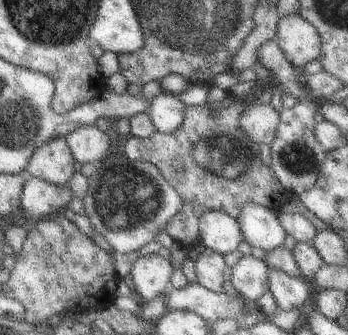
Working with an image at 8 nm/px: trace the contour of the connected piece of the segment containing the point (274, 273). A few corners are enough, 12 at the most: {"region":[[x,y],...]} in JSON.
{"region":[[268,268],[278,309],[305,308],[308,283]]}

